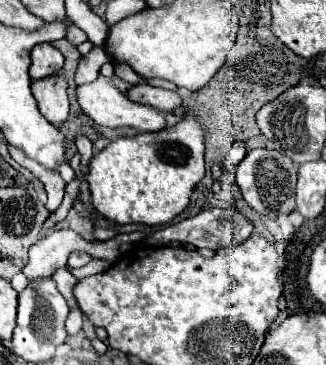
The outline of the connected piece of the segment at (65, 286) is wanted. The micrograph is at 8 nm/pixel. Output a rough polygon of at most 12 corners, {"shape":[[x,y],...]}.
{"shape":[[59,267],[53,273],[57,289],[67,299],[69,307],[75,307],[73,287],[77,279],[69,269]]}

